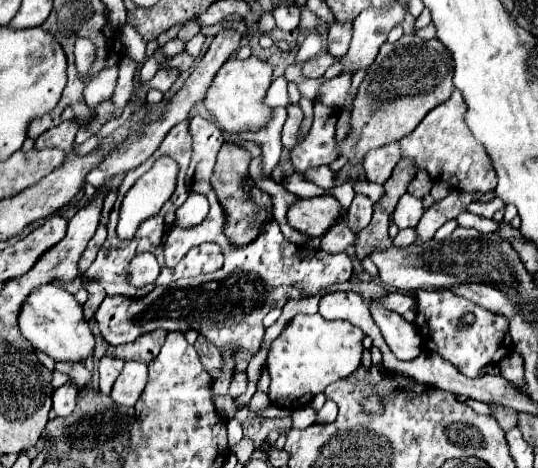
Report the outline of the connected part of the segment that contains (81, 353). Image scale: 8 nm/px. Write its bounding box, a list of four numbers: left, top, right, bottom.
[18,283,96,363]

